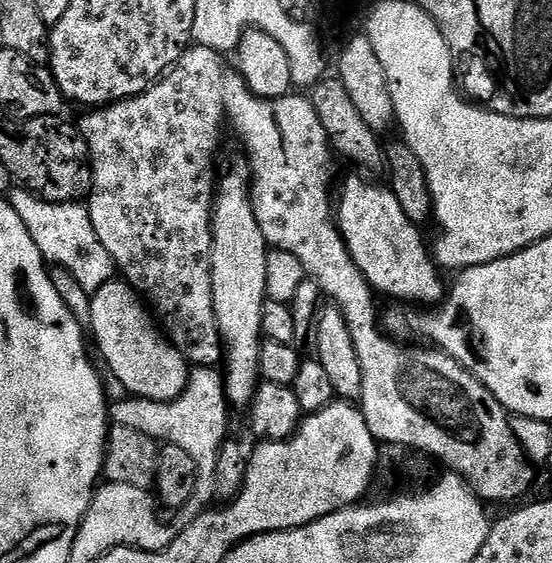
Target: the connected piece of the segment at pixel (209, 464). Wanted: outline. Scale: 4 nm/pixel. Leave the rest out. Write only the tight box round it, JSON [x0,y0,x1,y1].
[109,366,230,522]

